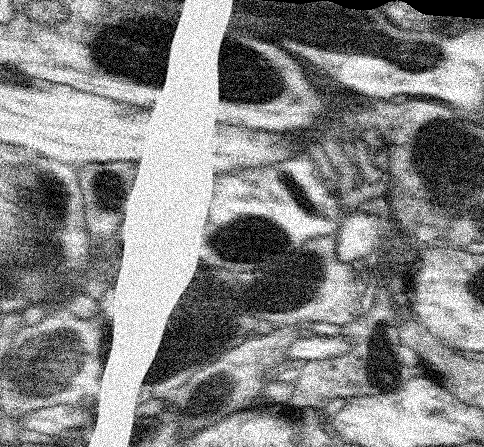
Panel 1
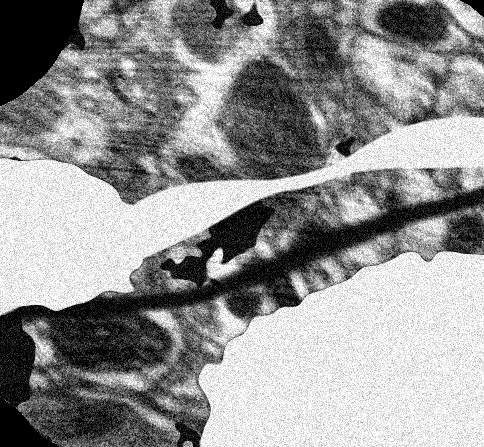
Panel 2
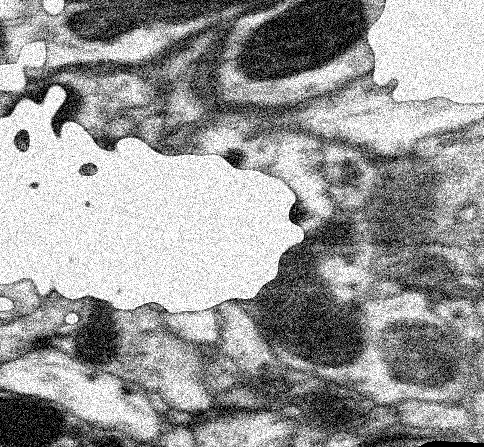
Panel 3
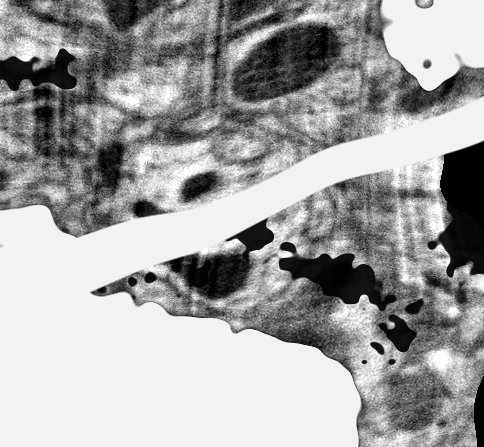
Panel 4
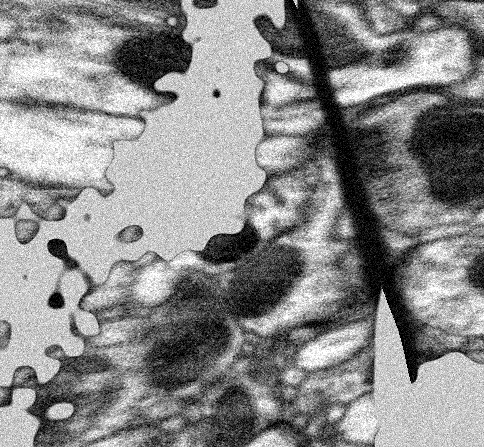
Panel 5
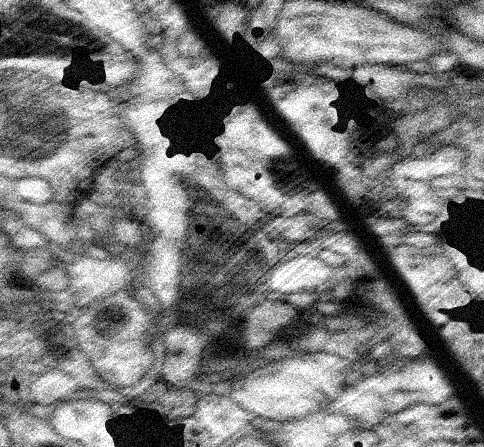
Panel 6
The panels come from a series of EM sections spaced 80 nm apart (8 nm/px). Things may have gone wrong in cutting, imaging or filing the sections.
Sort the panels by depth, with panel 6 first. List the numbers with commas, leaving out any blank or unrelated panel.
6, 4, 2, 3, 1, 5

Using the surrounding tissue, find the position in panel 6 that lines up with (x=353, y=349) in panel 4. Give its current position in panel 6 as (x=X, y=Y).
(x=171, y=257)

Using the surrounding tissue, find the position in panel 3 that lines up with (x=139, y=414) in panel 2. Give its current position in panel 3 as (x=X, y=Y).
(x=227, y=2)

